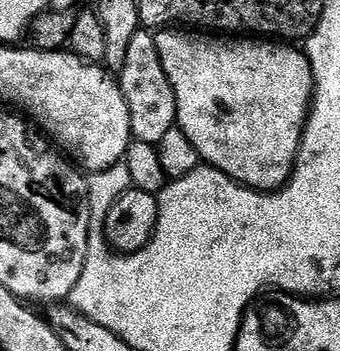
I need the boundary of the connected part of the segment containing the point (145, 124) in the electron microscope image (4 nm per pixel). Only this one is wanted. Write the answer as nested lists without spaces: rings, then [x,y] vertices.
[[[142,27],[131,35],[131,43],[127,47],[127,60],[119,71],[119,84],[123,91],[123,99],[127,99],[127,111],[131,115],[131,131],[134,141],[158,145],[177,124],[177,100],[175,87],[171,87],[171,79],[167,79],[167,71],[163,71],[163,63],[159,59],[156,36]]]

